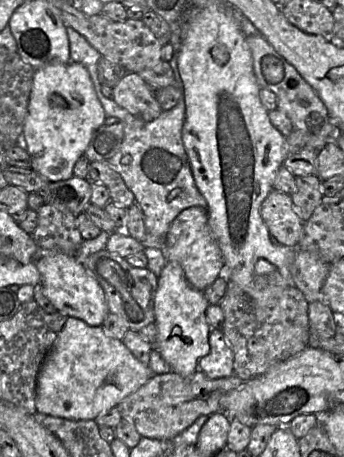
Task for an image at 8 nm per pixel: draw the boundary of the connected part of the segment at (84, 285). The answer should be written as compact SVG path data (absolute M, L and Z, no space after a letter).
M41 252L36 260L41 275L41 290L65 316L76 317L91 326L102 326L106 315L110 312L105 293L93 274L84 267L75 255L61 252Z

